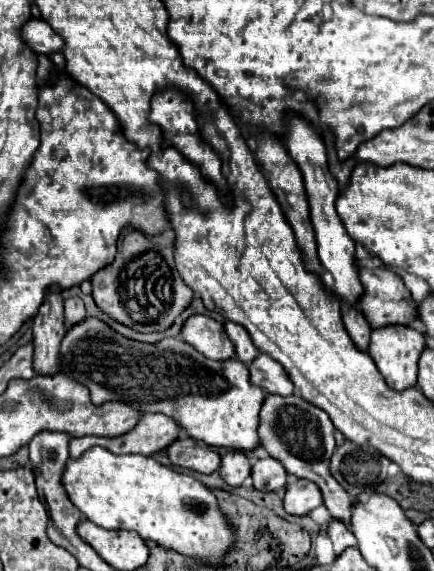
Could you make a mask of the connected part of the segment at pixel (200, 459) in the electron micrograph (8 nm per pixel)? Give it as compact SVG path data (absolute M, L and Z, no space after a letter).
M192 437L176 439L168 447L168 459L172 461L172 465L206 473L206 475L214 473L220 467L220 453L214 447L200 445Z

